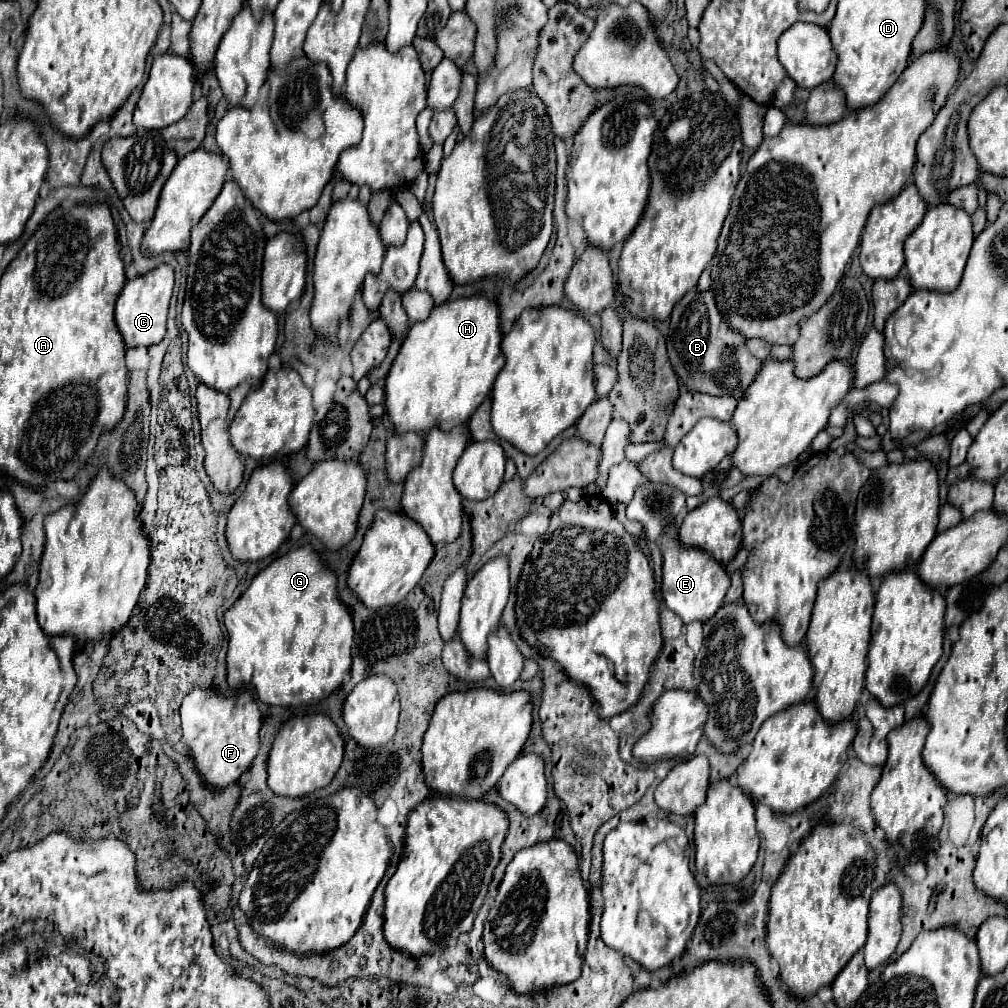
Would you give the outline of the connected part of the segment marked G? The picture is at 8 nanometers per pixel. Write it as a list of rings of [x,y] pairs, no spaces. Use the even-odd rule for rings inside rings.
[[[303,545],[275,559],[263,569],[249,589],[225,611],[225,627],[229,633],[227,649],[227,683],[229,687],[251,685],[257,697],[267,705],[301,707],[319,703],[337,691],[351,667],[353,619],[337,597],[337,577],[327,569],[317,553]]]

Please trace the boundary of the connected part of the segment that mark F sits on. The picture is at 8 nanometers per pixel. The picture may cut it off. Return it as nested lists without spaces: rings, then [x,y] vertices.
[[[195,689],[181,703],[181,729],[183,741],[191,751],[195,769],[207,785],[223,789],[237,783],[243,771],[247,771],[259,751],[259,729],[261,713],[249,693],[235,699],[221,697],[215,689]]]

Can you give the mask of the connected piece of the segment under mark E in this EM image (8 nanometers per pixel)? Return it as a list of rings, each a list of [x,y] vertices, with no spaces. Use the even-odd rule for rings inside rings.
[[[667,527],[663,537],[663,601],[665,605],[683,617],[685,625],[691,621],[707,621],[723,605],[725,593],[731,585],[729,573],[721,567],[711,553],[703,549],[687,549],[677,541],[677,529]]]

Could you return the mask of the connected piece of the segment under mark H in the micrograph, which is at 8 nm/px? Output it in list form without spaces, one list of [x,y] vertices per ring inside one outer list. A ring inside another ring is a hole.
[[[477,295],[477,297],[471,297],[471,299],[457,299],[457,301],[451,301],[451,303],[443,303],[443,305],[435,305],[435,309],[431,311],[431,315],[425,319],[425,321],[419,321],[415,323],[411,329],[409,329],[409,335],[405,337],[397,357],[393,359],[389,371],[387,371],[387,377],[385,377],[385,405],[387,405],[387,415],[389,419],[393,421],[395,425],[395,433],[429,433],[433,427],[439,427],[439,429],[445,429],[445,431],[451,431],[453,427],[461,425],[461,423],[467,423],[471,413],[483,403],[483,399],[489,395],[491,391],[491,385],[497,377],[497,373],[503,369],[505,365],[505,357],[501,353],[501,333],[499,333],[499,307],[493,299],[485,299],[483,295]]]

